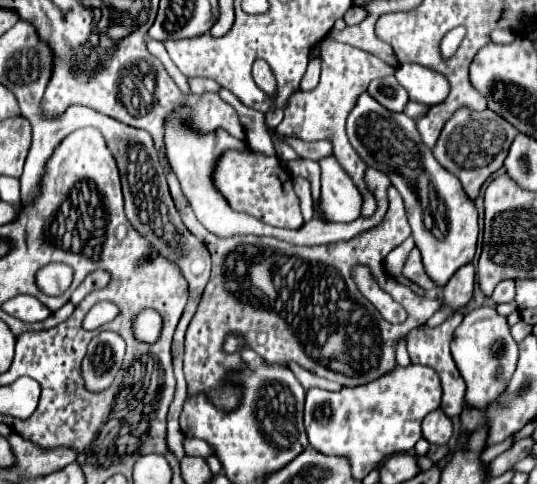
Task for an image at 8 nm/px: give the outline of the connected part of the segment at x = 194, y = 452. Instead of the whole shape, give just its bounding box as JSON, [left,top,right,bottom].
[183,438,213,458]

